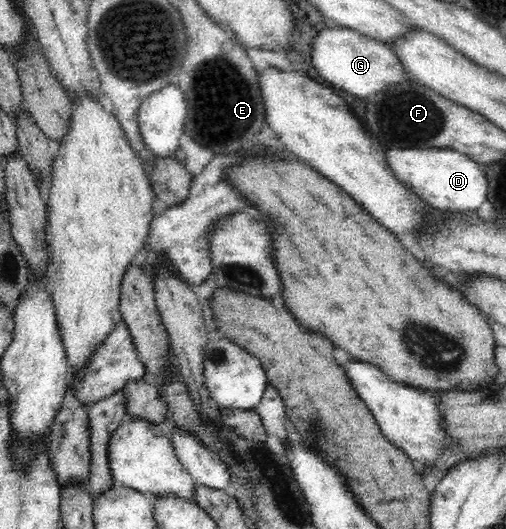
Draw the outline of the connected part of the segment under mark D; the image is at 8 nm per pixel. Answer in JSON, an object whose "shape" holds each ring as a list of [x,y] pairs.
{"shape":[[[393,148],[387,152],[387,164],[391,172],[403,186],[420,199],[425,200],[430,208],[437,211],[467,212],[476,211],[477,208],[487,202],[488,186],[487,177],[484,174],[484,165],[477,164],[469,156],[449,148]]]}

